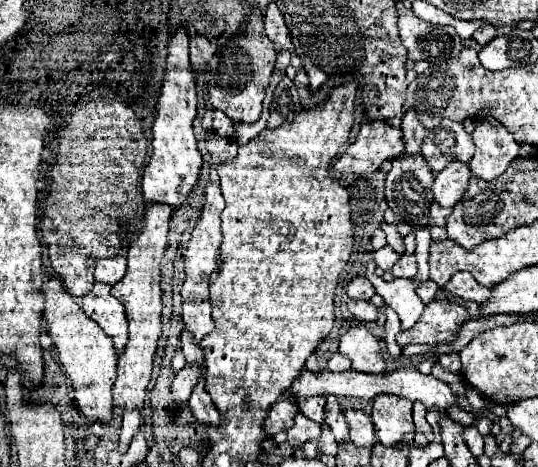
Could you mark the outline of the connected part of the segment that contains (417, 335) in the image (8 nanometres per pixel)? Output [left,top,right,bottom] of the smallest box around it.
[396,300,468,346]

